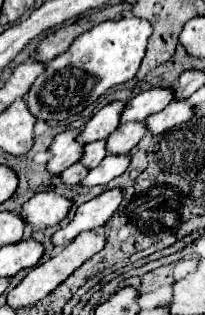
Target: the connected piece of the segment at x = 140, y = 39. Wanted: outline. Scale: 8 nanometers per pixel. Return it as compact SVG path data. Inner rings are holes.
M138 17L104 21L94 29L84 31L62 55L46 63L44 73L28 89L26 103L30 113L36 119L48 123L78 115L88 105L92 105L106 89L126 83L136 75L150 35L152 27L148 25L148 21Z

